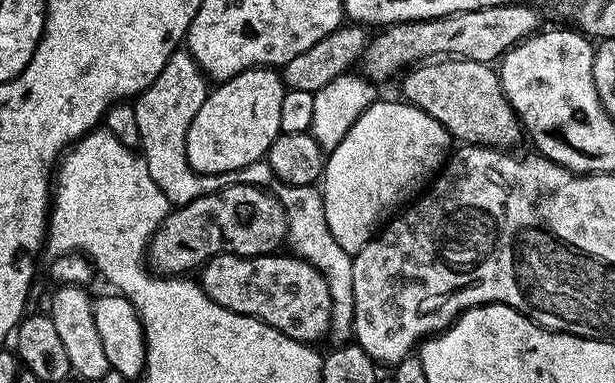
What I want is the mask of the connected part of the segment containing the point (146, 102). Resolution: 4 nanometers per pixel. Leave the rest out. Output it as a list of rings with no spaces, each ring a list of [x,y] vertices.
[[[178,48],[167,60],[163,72],[133,102],[135,108],[135,124],[139,124],[140,153],[145,159],[145,167],[159,184],[159,192],[167,196],[174,207],[191,204],[191,200],[199,200],[199,196],[207,196],[219,192],[228,186],[260,186],[268,187],[277,182],[275,172],[268,161],[247,164],[247,168],[239,168],[235,172],[222,174],[200,174],[189,167],[187,160],[187,128],[191,128],[191,120],[195,120],[195,112],[203,108],[203,100],[209,97],[211,86],[207,76],[197,66],[197,61],[189,55],[188,49]]]

